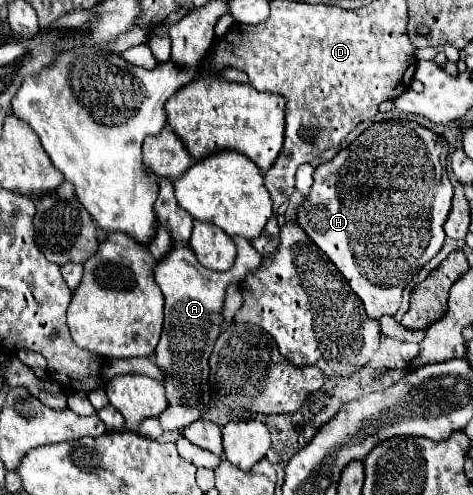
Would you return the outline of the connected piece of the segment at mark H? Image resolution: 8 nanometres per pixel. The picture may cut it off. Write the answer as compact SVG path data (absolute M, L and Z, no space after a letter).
M391 119L373 123L347 149L341 149L331 161L315 169L313 187L299 207L297 223L337 265L371 319L395 315L401 305L403 287L443 247L443 223L447 221L453 197L453 185L445 177L445 157L447 141L441 135L415 121Z

